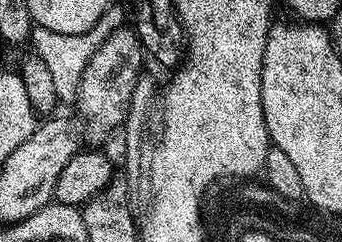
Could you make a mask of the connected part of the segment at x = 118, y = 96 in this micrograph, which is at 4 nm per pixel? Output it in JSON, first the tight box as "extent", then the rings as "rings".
{"extent":[74,28,146,147],"rings":[[[132,28],[116,30],[90,56],[74,101],[74,107],[84,121],[82,138],[89,147],[99,147],[104,144],[100,142],[106,141],[115,130],[117,133],[123,127],[136,81],[142,76],[140,65],[143,62],[146,62],[144,47],[136,39],[136,31]]]}

